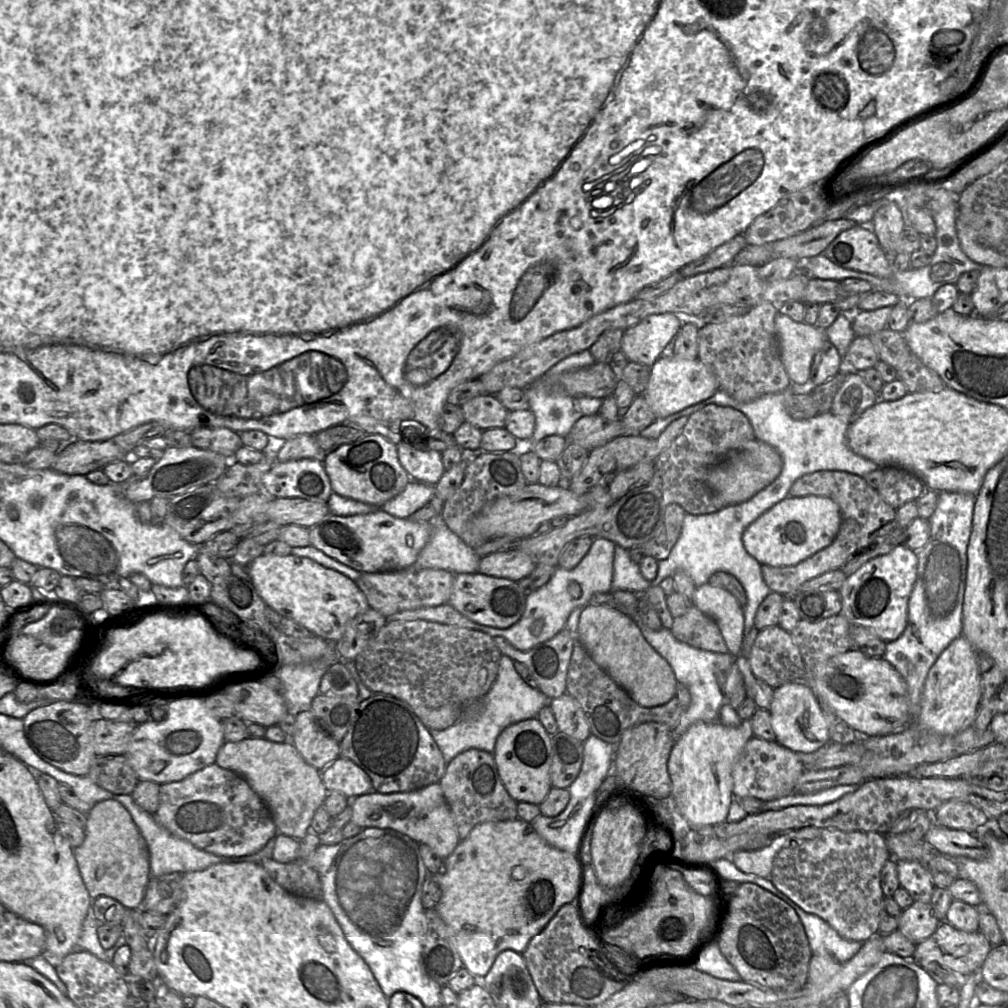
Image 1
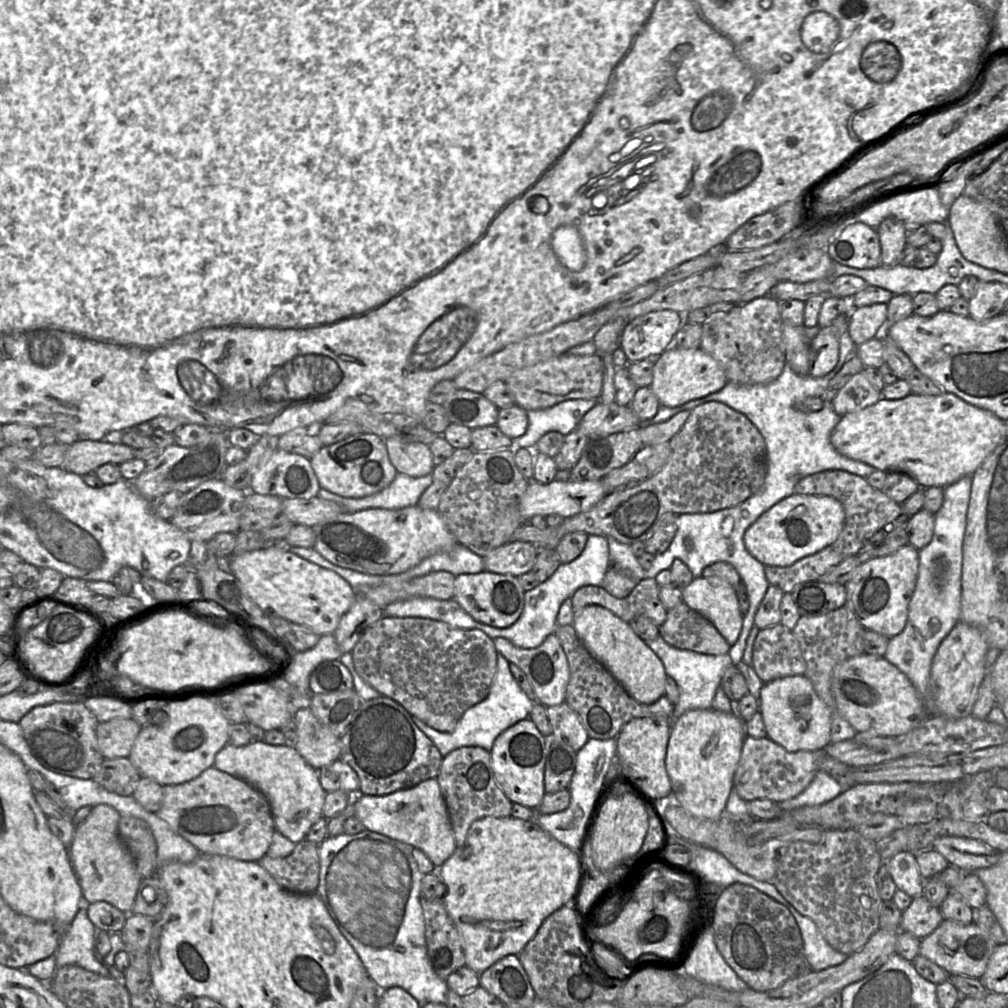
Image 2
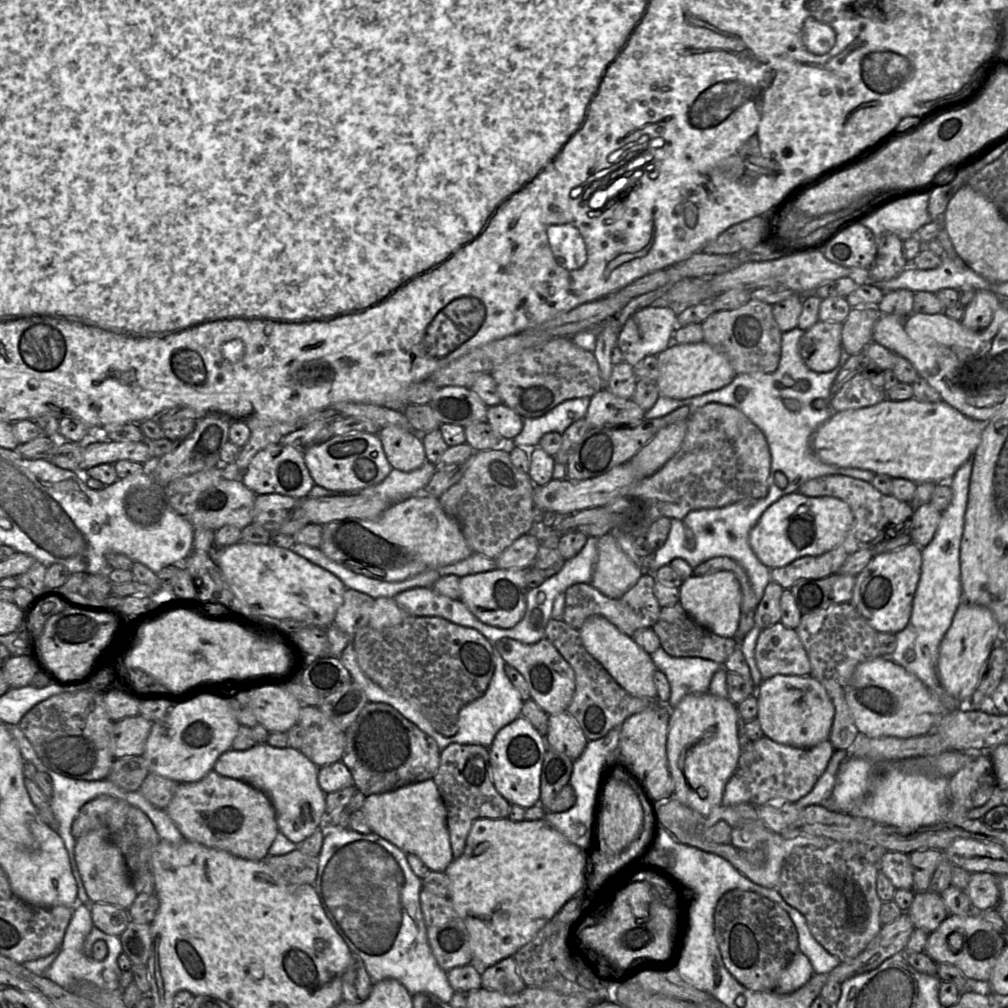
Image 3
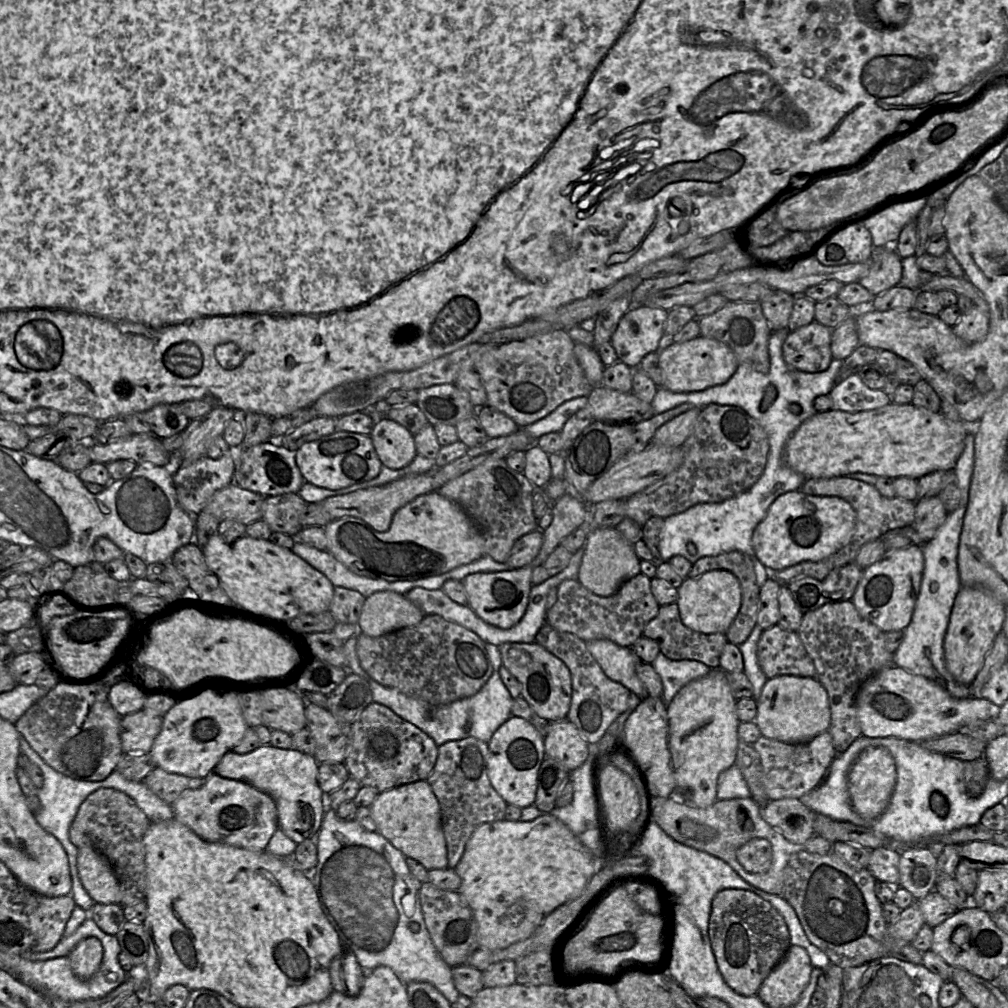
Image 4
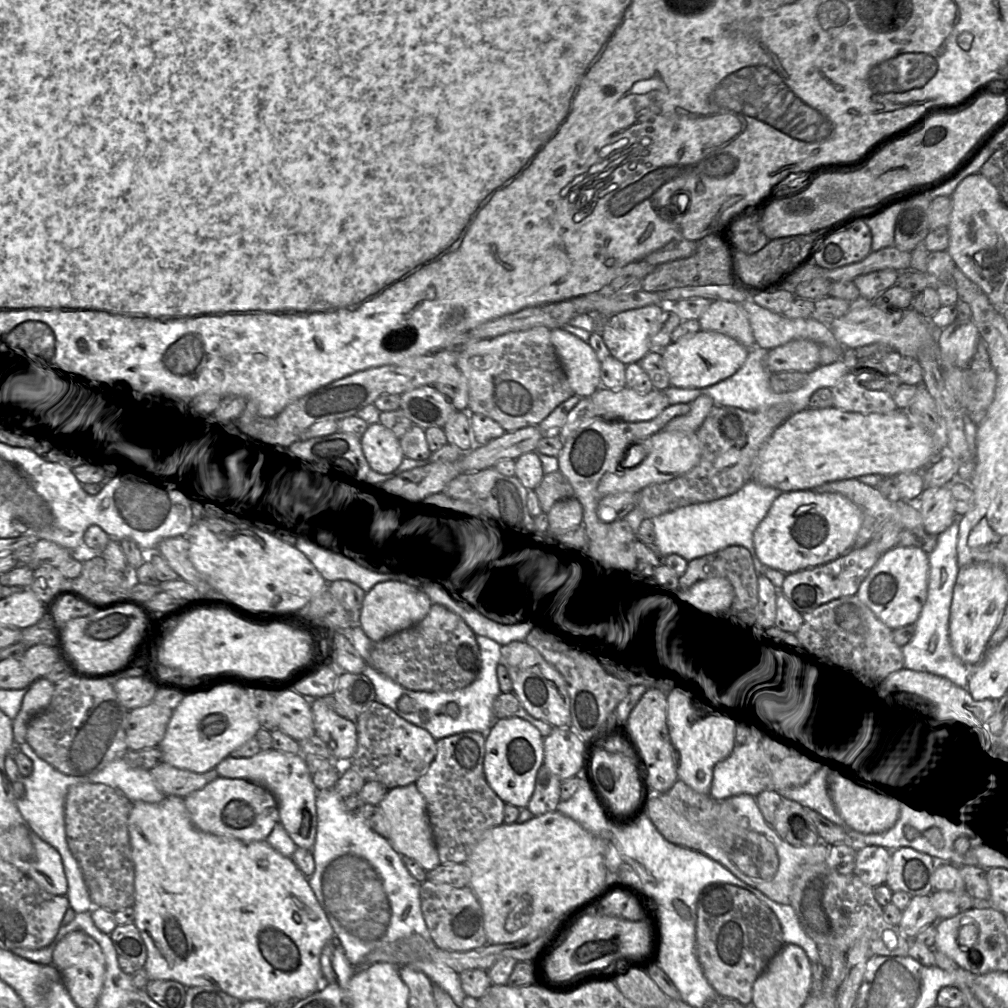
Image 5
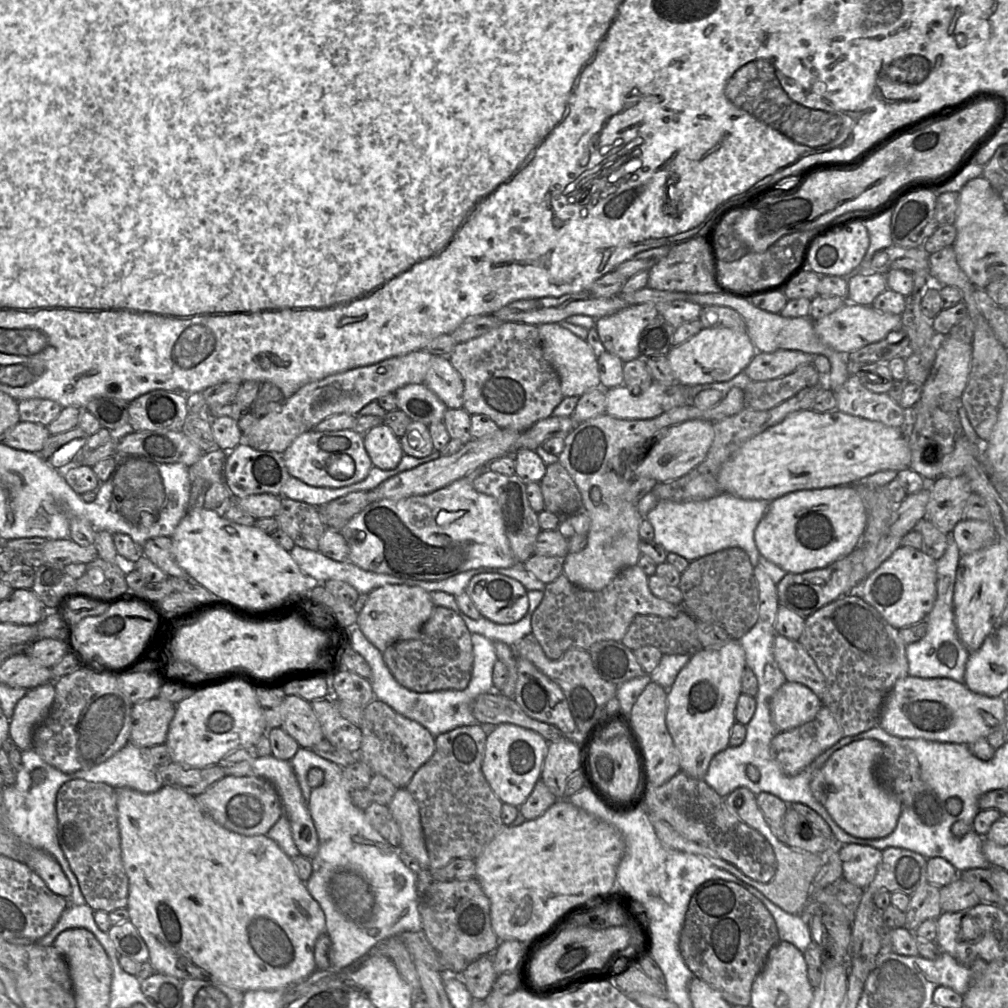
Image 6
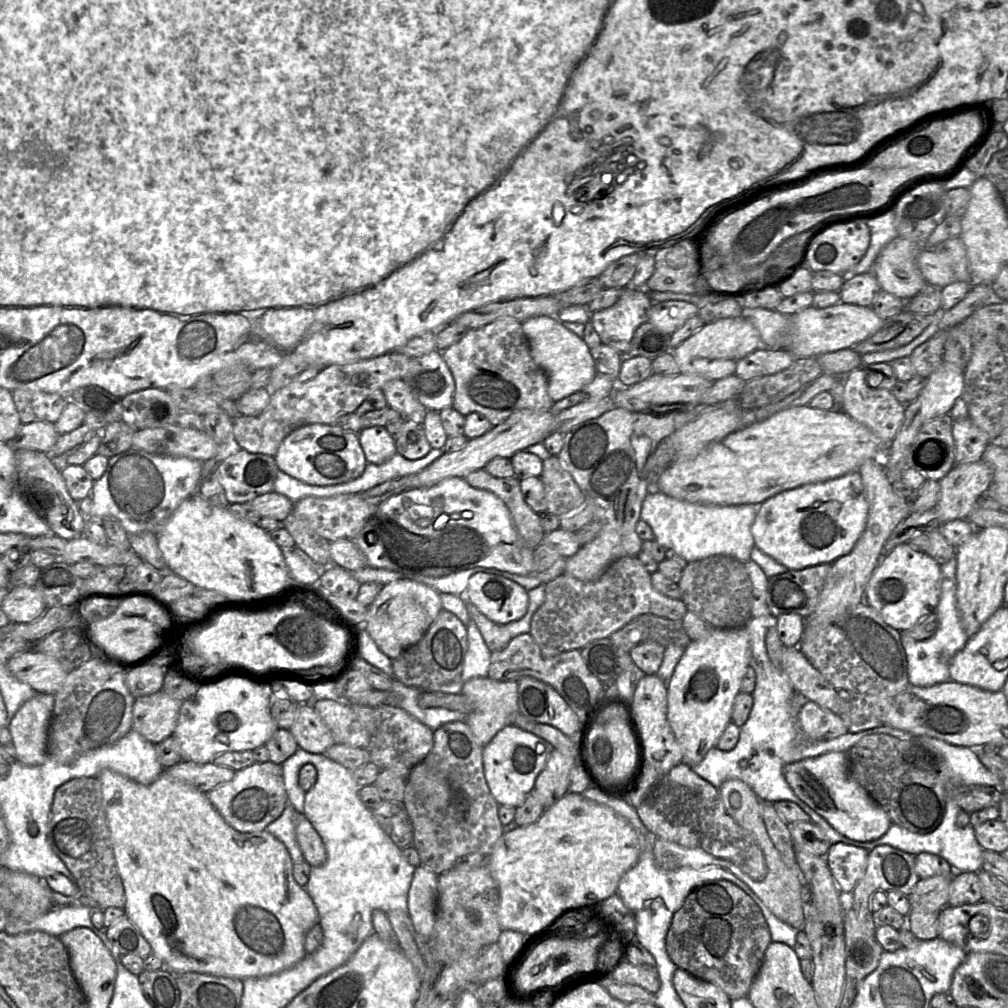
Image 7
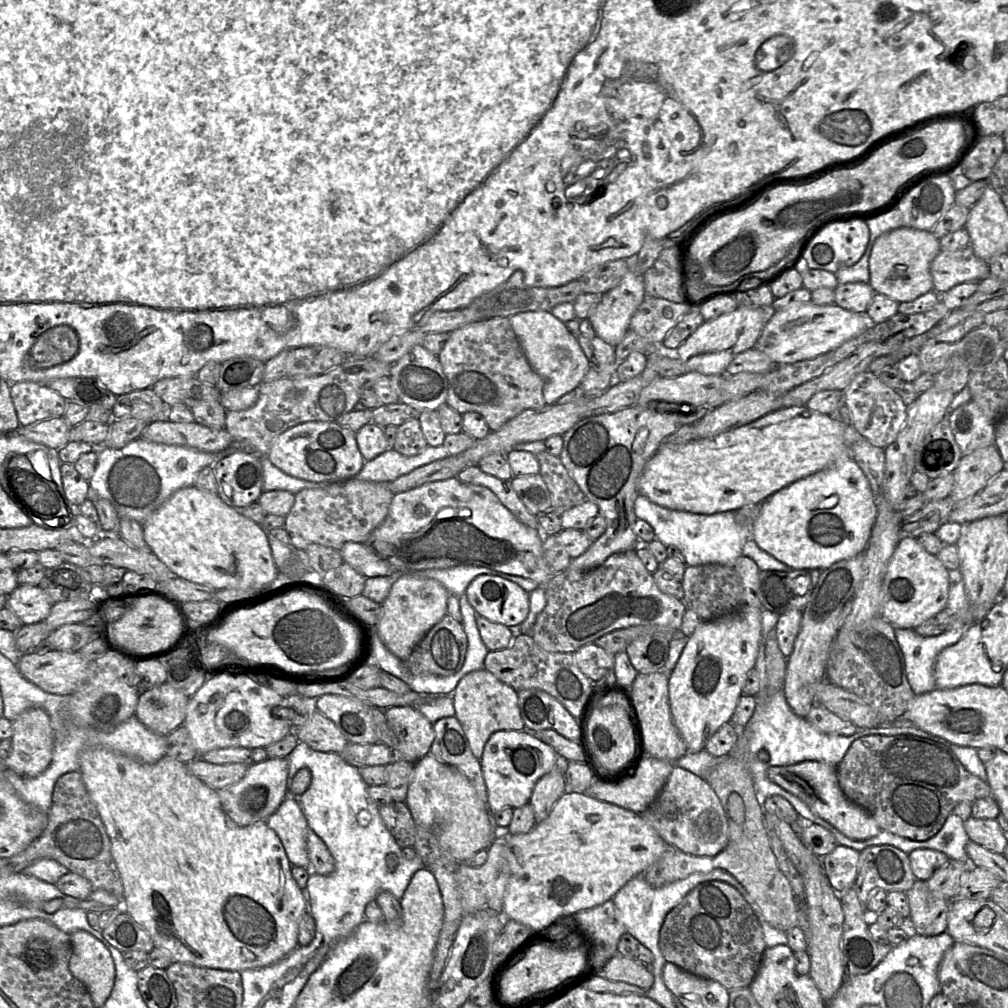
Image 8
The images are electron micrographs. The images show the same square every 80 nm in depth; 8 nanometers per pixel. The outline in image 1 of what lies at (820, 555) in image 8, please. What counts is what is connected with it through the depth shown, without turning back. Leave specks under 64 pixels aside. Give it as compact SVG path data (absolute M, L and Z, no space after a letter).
M789 496L752 522L743 533L742 543L761 565L793 566L829 546L837 536L840 525L840 508L830 498Z

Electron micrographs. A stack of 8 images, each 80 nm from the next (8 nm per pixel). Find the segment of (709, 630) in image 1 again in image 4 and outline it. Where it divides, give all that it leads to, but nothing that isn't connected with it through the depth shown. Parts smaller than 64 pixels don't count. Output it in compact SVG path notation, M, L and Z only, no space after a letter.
M676 603L660 606L657 616L645 626L642 636L656 641L660 652L671 660L696 660L710 668L720 668L720 656L728 643L725 634L704 634L686 627Z

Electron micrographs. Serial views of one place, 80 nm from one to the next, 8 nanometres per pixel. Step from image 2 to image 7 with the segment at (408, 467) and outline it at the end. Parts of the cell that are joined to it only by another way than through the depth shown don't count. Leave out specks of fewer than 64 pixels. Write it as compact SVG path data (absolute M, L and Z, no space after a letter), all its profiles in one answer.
M384 426L362 428L359 442L368 463L382 464L397 453L395 441Z

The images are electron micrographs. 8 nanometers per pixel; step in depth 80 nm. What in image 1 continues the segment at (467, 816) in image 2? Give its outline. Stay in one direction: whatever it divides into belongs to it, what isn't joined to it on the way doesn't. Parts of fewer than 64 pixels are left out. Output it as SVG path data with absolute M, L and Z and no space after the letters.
M468 749L459 753L446 765L439 784L453 815L460 841L465 839L477 824L518 819L517 802L510 797L500 780L493 753L479 749Z

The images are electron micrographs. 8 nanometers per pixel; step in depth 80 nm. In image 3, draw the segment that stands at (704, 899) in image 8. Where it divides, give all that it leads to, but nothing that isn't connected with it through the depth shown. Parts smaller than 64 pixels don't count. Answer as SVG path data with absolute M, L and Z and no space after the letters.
M733 889L726 893L724 893L720 899L718 900L715 910L714 910L714 935L717 942L717 946L719 948L719 952L722 958L722 961L727 968L727 970L731 973L731 975L744 987L756 991L773 991L777 985L779 977L782 972L791 962L794 955L799 951L799 943L798 943L798 933L796 927L791 920L789 914L782 909L777 903L774 901L763 897L755 892L743 891L739 889Z

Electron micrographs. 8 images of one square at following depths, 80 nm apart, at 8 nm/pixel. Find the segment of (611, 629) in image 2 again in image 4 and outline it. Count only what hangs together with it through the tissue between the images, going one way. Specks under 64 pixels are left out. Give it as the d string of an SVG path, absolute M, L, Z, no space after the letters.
M606 639L587 641L586 647L609 679L620 683L640 698L649 696L636 674L636 665L641 660L632 648L619 646Z

